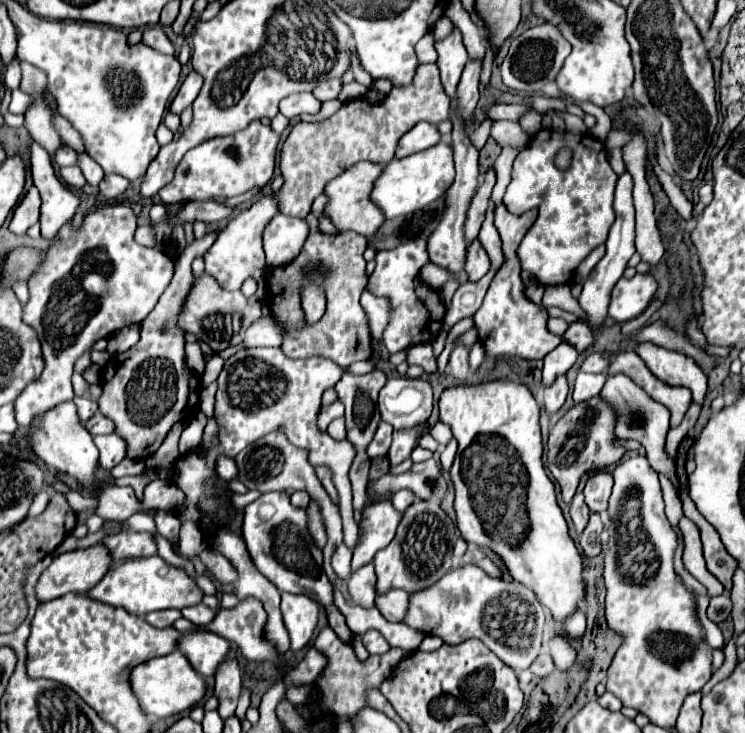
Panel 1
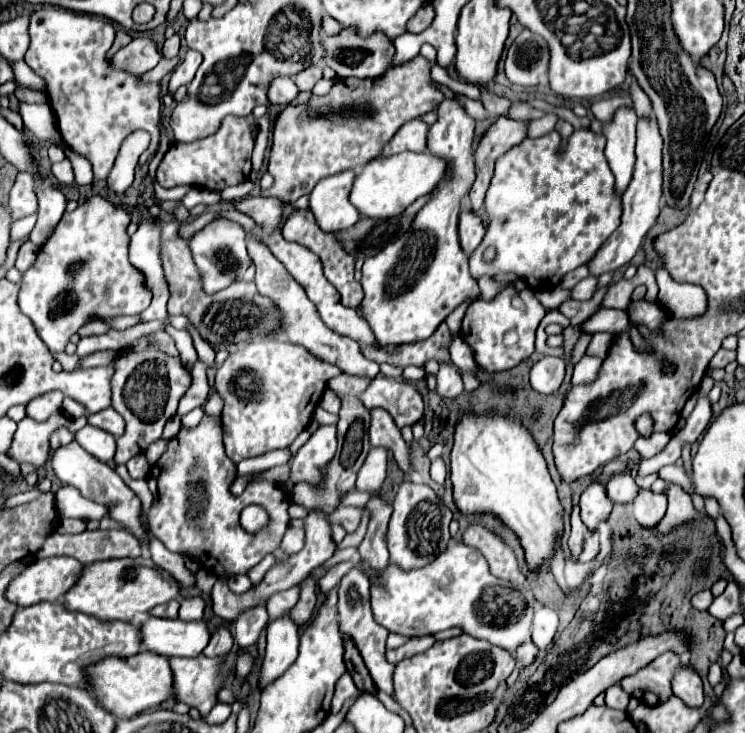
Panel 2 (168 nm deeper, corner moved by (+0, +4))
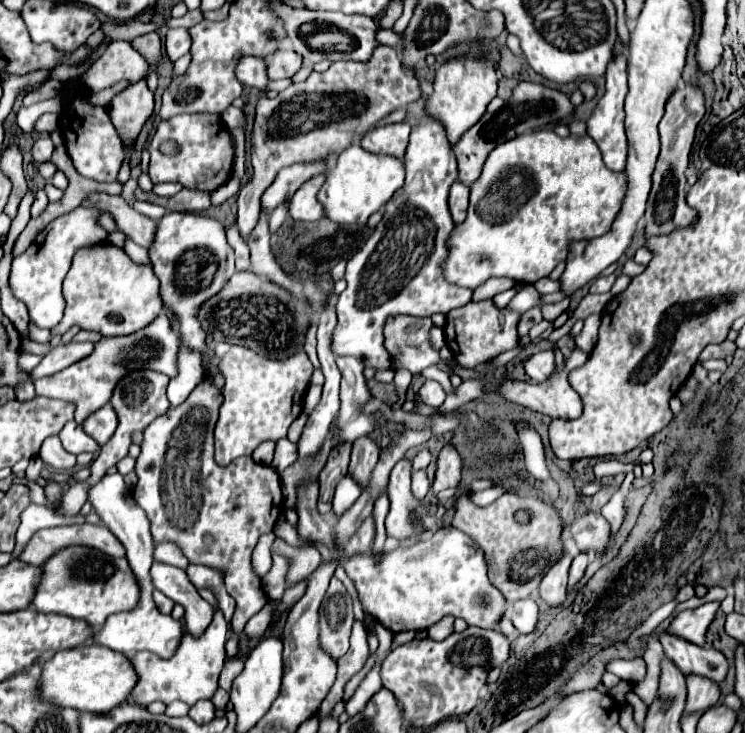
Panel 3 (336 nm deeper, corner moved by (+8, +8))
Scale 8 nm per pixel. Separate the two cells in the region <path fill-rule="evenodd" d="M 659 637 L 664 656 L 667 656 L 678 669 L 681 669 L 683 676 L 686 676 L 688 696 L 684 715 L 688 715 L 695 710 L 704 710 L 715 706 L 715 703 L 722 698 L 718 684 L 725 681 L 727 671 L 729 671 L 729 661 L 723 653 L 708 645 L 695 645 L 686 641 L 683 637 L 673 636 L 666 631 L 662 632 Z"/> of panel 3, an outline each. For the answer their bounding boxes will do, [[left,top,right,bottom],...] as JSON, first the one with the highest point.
[[659,631,729,684],[684,674,722,715]]

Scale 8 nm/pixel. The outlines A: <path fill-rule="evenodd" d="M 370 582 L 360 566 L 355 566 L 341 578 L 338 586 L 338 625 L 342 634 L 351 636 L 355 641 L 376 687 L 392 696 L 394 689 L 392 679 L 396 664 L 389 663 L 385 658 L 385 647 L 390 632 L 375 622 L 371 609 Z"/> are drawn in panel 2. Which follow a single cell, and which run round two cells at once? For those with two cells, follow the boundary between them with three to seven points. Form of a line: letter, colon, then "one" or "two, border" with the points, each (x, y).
A: one

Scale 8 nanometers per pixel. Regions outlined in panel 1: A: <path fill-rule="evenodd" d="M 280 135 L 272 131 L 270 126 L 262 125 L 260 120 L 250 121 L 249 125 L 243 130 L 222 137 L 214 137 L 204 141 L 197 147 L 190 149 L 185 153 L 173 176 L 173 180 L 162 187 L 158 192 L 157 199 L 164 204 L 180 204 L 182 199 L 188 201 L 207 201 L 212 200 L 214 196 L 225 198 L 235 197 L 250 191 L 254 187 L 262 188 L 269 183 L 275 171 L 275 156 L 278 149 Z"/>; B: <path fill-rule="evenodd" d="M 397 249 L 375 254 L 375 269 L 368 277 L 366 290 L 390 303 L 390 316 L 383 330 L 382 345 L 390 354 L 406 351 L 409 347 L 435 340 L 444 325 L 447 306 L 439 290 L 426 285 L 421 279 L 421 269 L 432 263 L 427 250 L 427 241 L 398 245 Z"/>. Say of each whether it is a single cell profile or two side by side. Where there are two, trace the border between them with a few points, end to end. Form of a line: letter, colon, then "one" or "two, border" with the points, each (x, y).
A: one
B: one

